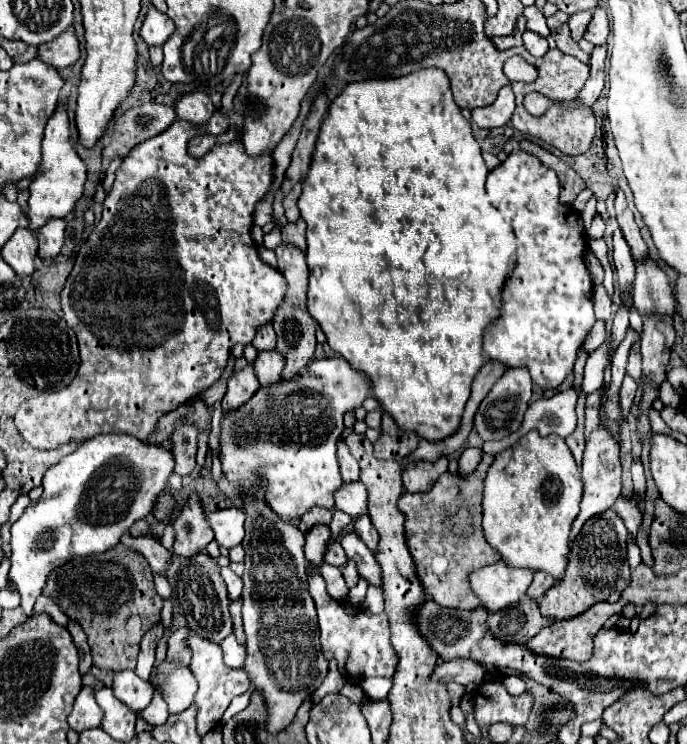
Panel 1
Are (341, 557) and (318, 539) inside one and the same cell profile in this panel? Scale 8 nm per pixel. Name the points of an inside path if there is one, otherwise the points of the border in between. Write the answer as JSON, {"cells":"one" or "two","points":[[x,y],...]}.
{"cells":"two","points":[[325,562],[324,557],[327,553],[327,548],[330,542]]}

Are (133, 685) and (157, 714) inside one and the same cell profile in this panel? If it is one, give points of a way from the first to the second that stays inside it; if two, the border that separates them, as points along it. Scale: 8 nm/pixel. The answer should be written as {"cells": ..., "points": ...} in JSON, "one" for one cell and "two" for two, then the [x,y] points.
{"cells":"two","points":[[139,715],[141,712],[143,712],[143,710],[145,710],[145,708],[150,707],[151,702],[153,701],[155,686]]}

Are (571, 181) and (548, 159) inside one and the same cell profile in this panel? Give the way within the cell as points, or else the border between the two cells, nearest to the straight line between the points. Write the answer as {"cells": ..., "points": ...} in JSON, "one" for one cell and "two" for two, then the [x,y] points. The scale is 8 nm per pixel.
{"cells":"one","points":[[560,168]]}

